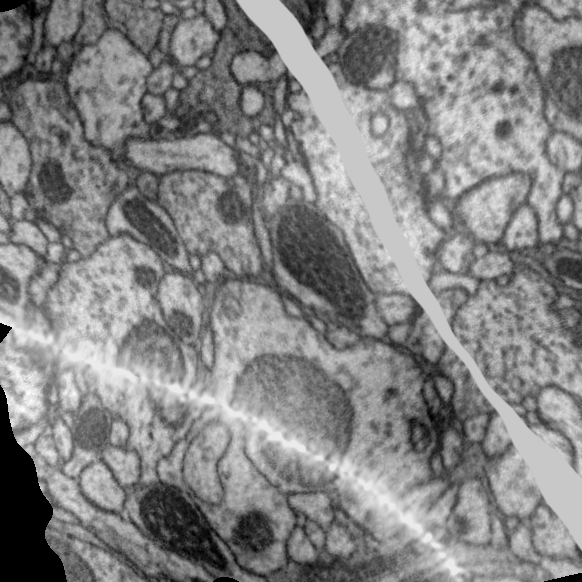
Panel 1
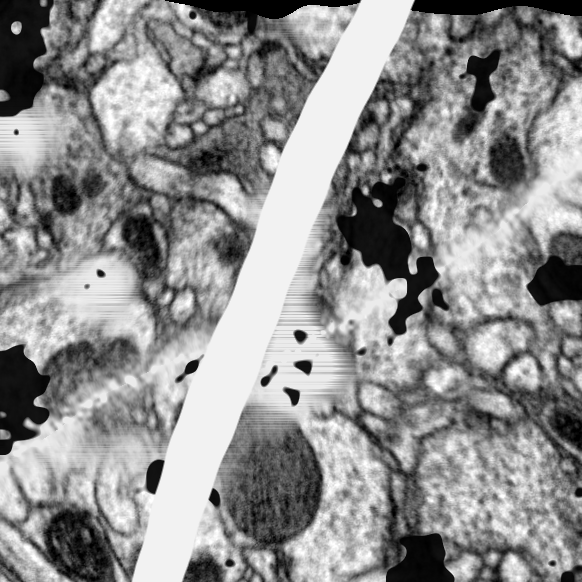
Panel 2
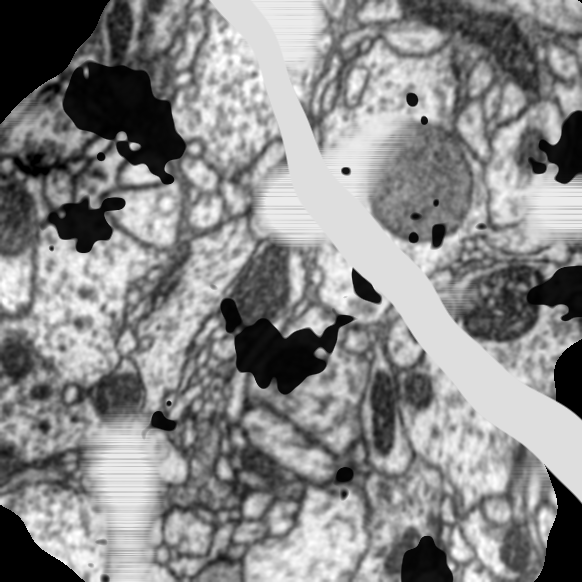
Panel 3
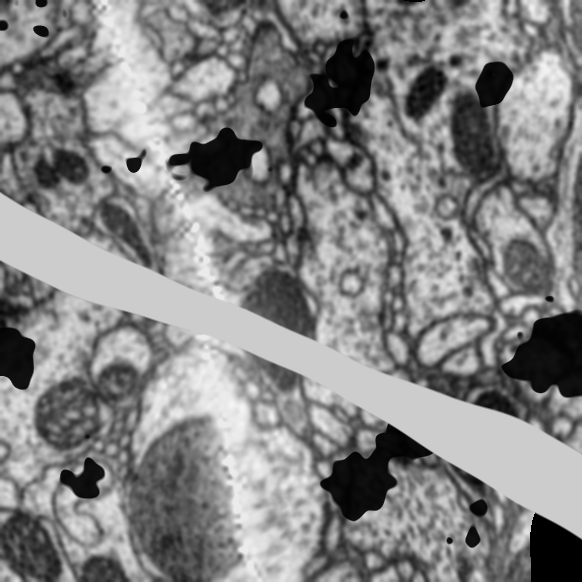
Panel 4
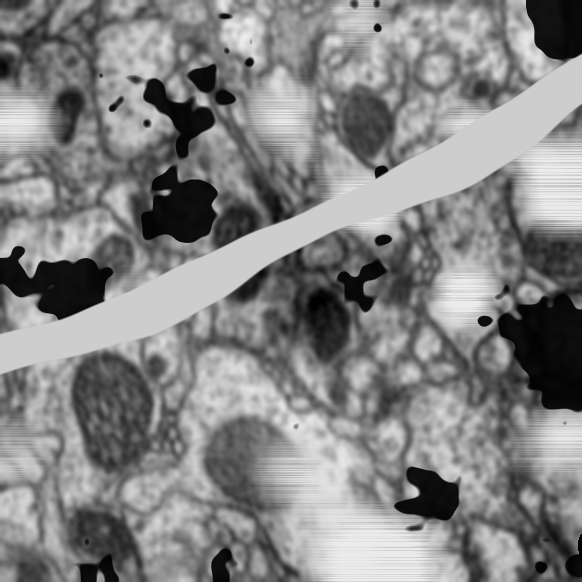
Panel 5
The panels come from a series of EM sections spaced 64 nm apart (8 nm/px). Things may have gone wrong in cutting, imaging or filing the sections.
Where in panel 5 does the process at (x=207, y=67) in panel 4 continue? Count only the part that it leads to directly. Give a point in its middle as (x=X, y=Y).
(x=247, y=35)

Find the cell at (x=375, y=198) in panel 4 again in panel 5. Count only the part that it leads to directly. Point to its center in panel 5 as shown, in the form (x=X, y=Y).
(x=412, y=218)

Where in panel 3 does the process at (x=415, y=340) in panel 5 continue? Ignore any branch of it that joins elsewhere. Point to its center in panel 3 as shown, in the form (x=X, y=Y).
(x=206, y=213)

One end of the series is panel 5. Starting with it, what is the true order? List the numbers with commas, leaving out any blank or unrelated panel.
5, 3, 1, 2, 4

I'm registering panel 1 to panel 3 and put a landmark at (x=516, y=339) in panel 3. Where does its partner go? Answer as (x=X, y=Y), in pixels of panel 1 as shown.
(x=116, y=347)

